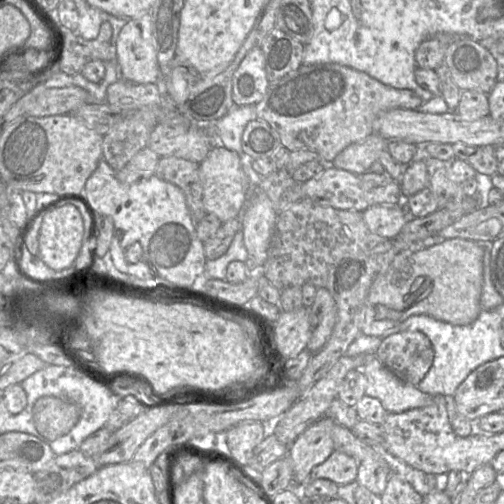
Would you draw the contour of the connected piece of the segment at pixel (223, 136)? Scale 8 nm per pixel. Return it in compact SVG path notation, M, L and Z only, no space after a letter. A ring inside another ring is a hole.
M255 105L232 108L228 114L212 123L212 132L220 145L238 155L243 155L243 132L248 123L256 119Z

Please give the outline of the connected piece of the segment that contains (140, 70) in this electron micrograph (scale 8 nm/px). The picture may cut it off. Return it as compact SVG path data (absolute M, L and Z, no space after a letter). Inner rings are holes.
M149 13L126 23L117 38L116 51L122 79L136 84L161 83Z

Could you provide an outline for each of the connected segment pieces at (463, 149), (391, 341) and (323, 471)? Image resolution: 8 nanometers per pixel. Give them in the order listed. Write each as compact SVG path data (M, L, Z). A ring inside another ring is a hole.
M463 143L453 145L454 157L470 164L478 173L493 176L498 171L499 160L495 147L469 146Z
M404 330L385 337L375 356L402 381L417 386L432 366L434 349L421 331Z
M334 450L321 464L310 472L310 479L329 479L338 485L349 484L357 479L359 463L353 457Z

